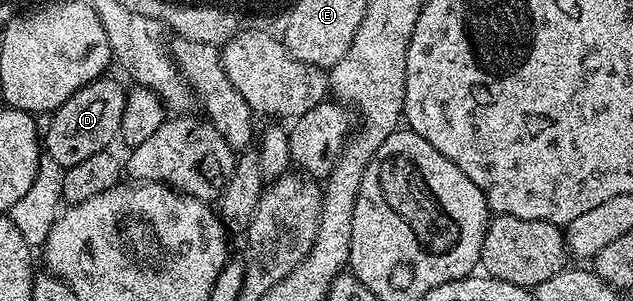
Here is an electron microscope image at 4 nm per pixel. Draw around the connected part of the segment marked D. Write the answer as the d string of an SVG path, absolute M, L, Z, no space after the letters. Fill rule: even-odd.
M108 75L102 76L97 79L97 81L92 81L86 87L82 87L76 94L74 94L74 96L72 96L70 99L66 99L66 103L64 105L61 105L59 109L55 110L55 112L51 114L50 120L52 120L52 122L49 123L48 129L46 125L46 132L42 137L42 145L46 150L46 156L60 164L64 170L69 169L70 167L74 167L74 163L82 163L82 159L87 159L90 155L98 155L99 153L105 152L105 150L111 146L108 144L110 144L112 140L114 142L117 140L120 131L120 124L122 123L122 111L124 110L126 89L125 86L120 86L118 82L111 81L110 77L111 76Z

